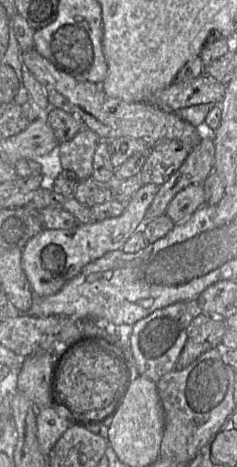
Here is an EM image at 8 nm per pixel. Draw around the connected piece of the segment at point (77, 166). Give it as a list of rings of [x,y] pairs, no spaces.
[[[82,128],[71,140],[57,147],[62,169],[74,172],[79,183],[91,178],[93,156],[99,141],[93,131]]]

